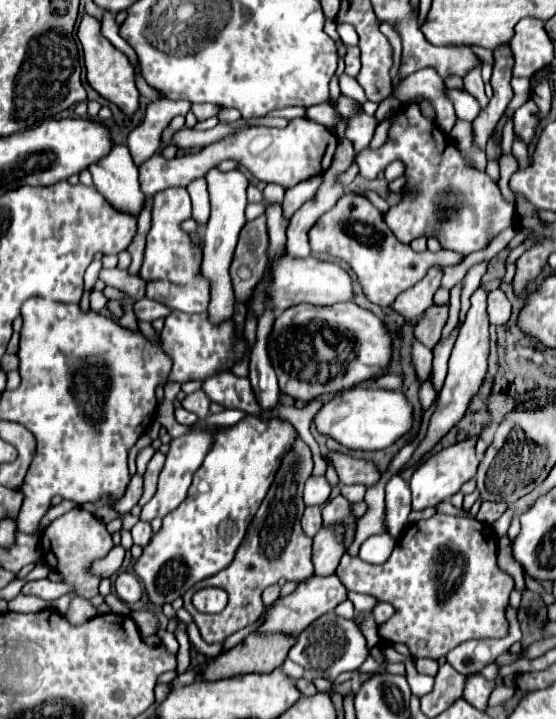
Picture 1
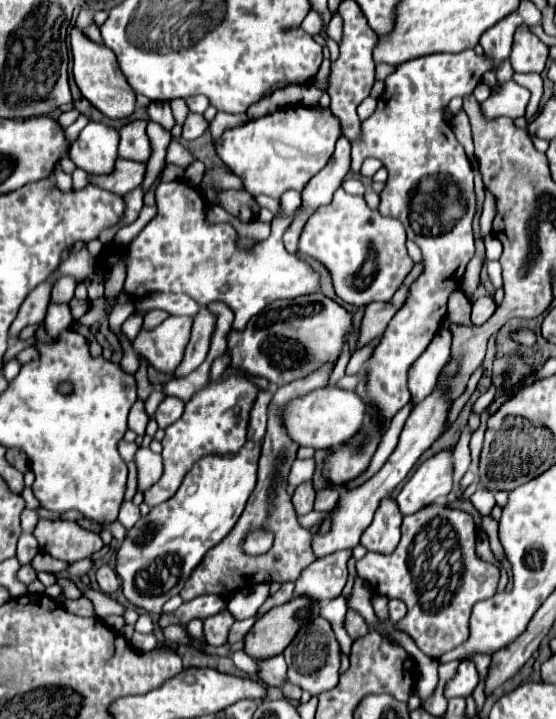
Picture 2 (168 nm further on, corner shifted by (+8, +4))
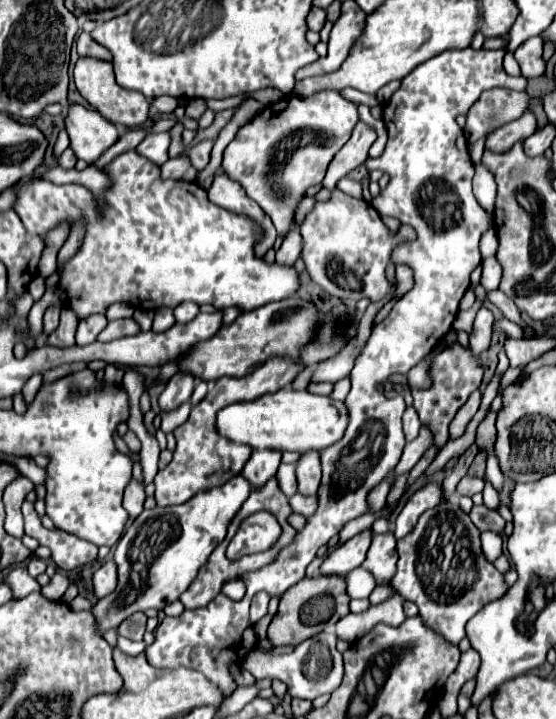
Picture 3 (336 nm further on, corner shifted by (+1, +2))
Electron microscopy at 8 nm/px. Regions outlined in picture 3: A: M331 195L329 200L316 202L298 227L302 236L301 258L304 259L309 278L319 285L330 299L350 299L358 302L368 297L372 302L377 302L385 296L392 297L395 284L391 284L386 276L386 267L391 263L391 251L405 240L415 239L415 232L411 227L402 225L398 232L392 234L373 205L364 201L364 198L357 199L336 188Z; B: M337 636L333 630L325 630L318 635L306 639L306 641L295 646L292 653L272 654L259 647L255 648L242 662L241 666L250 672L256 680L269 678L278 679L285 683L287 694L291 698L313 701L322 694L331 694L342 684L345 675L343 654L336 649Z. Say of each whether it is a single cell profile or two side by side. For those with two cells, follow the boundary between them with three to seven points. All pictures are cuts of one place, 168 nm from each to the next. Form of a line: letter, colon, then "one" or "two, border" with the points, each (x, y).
A: one
B: one

